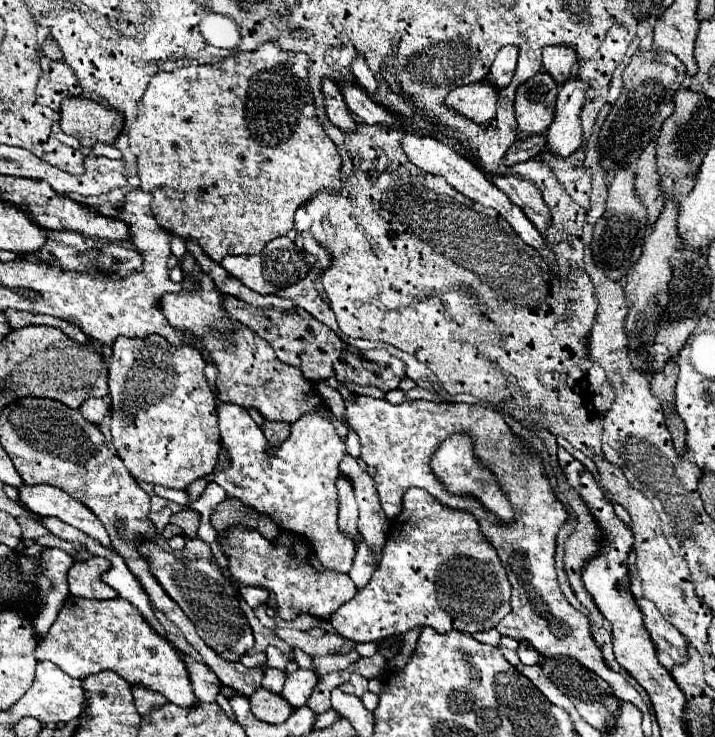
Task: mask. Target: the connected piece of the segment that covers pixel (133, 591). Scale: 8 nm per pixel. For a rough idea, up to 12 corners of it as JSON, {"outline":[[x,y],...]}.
{"outline":[[118,553],[102,581],[138,607],[146,623],[166,639],[148,595]]}

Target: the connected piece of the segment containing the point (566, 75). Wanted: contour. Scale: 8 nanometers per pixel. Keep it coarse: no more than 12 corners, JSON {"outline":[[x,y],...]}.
{"outline":[[566,45],[546,47],[544,73],[556,83],[568,81],[578,63]]}

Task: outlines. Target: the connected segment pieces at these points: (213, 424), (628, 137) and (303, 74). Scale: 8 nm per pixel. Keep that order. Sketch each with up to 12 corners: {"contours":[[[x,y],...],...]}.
{"contours":[[[118,337],[112,437],[136,481],[186,489],[220,451],[194,347]],[[638,51],[598,135],[602,169],[636,163],[686,67]],[[276,41],[150,79],[156,221],[256,255],[340,155]]]}

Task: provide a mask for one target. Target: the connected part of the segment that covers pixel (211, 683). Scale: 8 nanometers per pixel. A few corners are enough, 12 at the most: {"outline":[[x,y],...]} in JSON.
{"outline":[[186,657],[200,701],[216,703],[220,681],[212,669]]}

